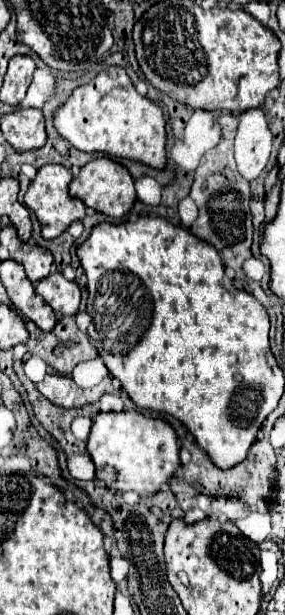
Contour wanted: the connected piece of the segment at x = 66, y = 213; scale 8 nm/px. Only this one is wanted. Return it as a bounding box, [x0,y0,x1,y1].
[25,165,85,239]

